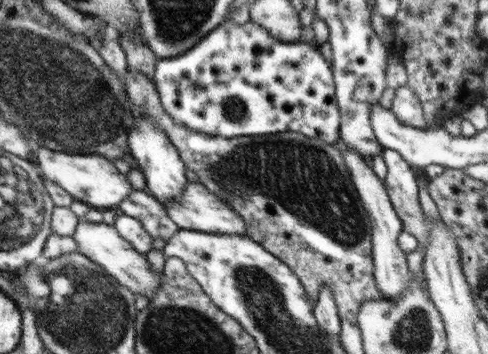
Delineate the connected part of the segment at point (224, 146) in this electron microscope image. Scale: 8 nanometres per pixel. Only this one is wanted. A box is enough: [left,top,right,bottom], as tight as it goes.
[125,67,383,326]

